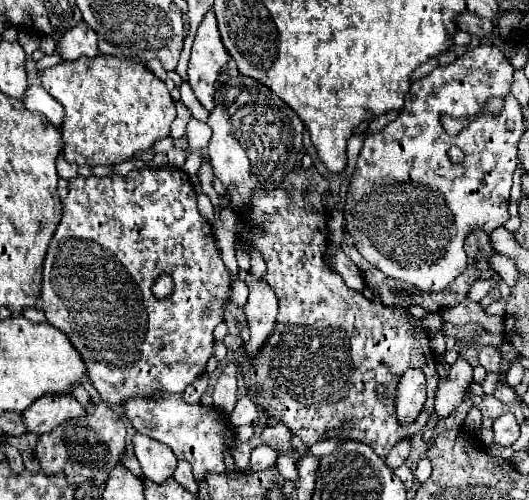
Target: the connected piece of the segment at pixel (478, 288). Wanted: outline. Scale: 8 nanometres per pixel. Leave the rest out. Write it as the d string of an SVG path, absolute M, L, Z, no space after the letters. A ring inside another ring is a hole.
M494 272L492 278L488 278L488 280L476 280L476 282L472 284L472 288L468 290L468 298L480 302L480 300L490 292L490 288L496 288L498 284L500 284L500 276L498 276L496 272Z

